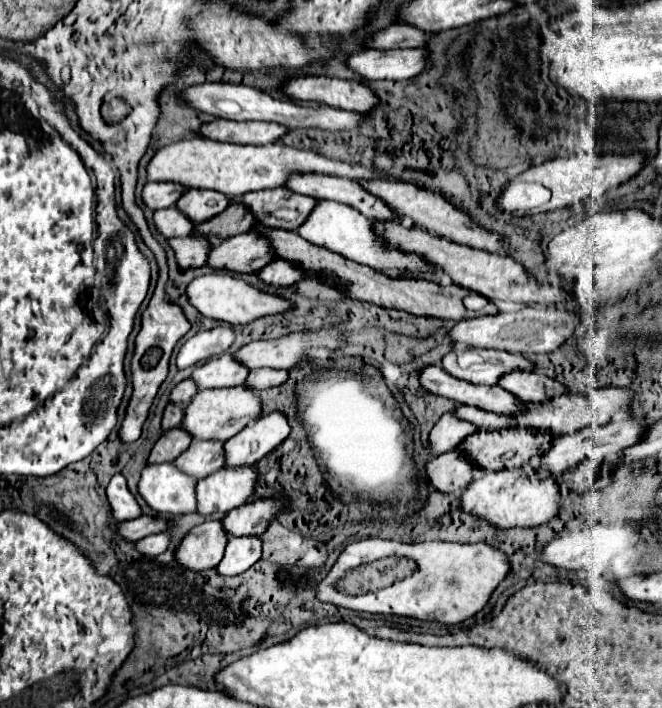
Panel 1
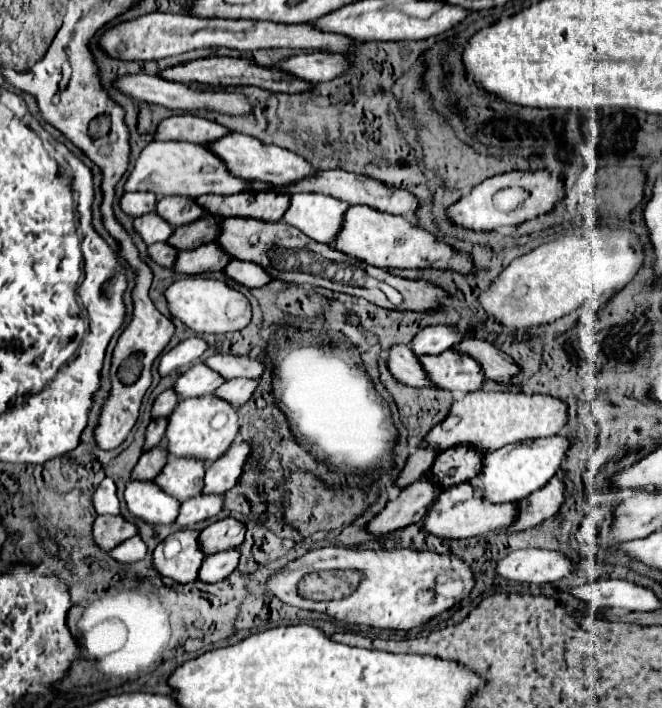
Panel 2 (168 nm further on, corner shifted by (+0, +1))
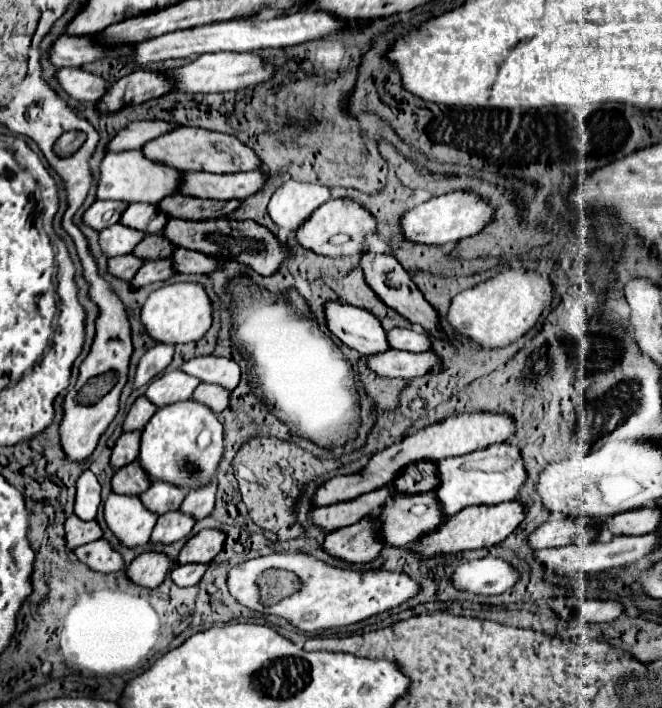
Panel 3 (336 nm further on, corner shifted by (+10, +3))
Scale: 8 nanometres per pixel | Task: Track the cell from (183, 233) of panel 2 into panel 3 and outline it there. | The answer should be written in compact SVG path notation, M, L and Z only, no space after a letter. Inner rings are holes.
M155 234L155 236L145 236L133 248L133 256L141 260L161 260L161 258L169 258L173 250L175 248L173 244L169 244L169 240L165 240L161 234Z

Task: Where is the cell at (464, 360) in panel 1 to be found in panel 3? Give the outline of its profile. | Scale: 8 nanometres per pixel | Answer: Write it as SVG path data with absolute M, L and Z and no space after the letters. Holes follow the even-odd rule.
M387 350L379 354L367 356L367 366L377 376L385 378L415 378L423 376L431 370L437 370L437 356L433 352L401 352L401 350Z

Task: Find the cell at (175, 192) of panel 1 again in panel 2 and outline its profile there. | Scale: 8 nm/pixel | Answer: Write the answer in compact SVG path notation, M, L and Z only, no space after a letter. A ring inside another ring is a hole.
M127 192L121 198L121 208L131 216L143 216L155 210L157 196L149 192Z

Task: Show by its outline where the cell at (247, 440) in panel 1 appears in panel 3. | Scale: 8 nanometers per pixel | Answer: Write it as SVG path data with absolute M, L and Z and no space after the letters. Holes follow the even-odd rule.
M217 482L209 484L209 488L199 488L197 492L189 492L179 510L195 520L203 520L213 512L215 492L217 492Z

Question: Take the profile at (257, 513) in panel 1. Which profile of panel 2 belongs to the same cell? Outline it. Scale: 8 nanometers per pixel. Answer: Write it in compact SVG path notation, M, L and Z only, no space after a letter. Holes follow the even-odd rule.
M235 518L217 520L201 532L203 552L213 554L213 552L237 548L243 544L245 532L247 532L247 526Z

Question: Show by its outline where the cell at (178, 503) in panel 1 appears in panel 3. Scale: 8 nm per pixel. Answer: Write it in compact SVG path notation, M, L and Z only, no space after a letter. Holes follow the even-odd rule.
M111 494L105 502L105 522L115 538L127 548L147 544L153 524L157 522L157 516L153 516L153 512L145 512L139 502L141 500L135 496L117 494Z

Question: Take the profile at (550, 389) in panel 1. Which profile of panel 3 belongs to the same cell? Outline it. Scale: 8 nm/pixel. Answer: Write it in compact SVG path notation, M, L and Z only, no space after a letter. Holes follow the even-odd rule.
M365 250L361 254L361 270L365 276L365 282L369 284L369 288L381 298L383 304L387 304L389 308L393 308L395 312L399 312L401 316L405 316L409 322L413 324L421 324L427 332L431 332L433 336L441 336L441 328L439 328L439 320L435 310L431 308L431 304L427 304L427 300L423 298L423 294L419 292L419 288L415 286L415 282L411 280L411 276L405 272L405 268L395 260L395 256L391 254L373 254L369 250Z

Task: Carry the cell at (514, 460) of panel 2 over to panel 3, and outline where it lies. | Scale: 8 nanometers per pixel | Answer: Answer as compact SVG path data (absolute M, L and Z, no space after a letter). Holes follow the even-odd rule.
M493 444L483 450L475 450L463 456L445 458L437 462L437 478L439 486L435 488L435 498L439 500L441 512L445 516L457 514L461 508L477 506L477 504L499 504L515 500L519 488L525 482L525 466L519 454L519 448L509 444Z

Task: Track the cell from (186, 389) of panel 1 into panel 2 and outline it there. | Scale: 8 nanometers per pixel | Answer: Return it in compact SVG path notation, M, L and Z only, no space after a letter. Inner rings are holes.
M165 390L163 394L157 396L155 404L153 404L153 418L159 418L159 416L171 416L171 410L175 410L175 406L179 404L179 396L175 396L177 392L175 390Z

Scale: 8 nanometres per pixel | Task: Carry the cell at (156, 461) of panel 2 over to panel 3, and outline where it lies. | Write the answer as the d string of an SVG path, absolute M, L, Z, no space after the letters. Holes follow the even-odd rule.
M137 460L133 464L127 464L125 468L119 468L111 480L113 492L115 494L125 494L125 496L141 496L149 488L151 480L137 468Z

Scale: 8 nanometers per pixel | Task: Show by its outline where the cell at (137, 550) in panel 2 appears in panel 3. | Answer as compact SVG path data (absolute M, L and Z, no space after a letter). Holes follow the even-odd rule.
M99 538L95 542L89 542L89 544L83 544L83 546L75 548L73 552L75 552L79 562L83 562L85 566L89 566L91 570L101 572L101 574L119 572L125 566L121 554L115 552L107 544L107 540L103 540L103 538Z

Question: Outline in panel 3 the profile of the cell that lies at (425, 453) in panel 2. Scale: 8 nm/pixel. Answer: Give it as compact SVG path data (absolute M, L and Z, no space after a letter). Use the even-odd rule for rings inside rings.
M385 486L375 492L367 492L365 496L359 496L357 500L349 500L349 502L325 506L325 508L313 508L309 512L309 520L313 526L317 526L325 534L329 534L337 528L345 528L349 524L359 522L363 516L377 512L377 508L381 508L381 504L391 500L391 494L393 494L393 490L389 486Z

